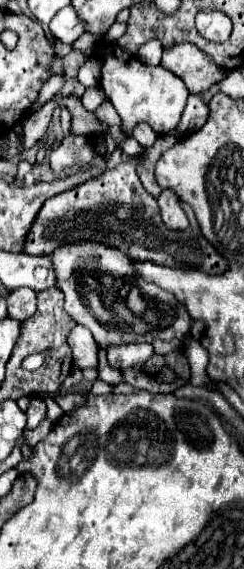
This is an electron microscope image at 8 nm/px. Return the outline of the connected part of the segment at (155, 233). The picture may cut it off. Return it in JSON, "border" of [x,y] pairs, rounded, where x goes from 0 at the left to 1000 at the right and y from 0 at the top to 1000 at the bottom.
{"border":[[[549,281],[439,297],[414,311],[365,315],[250,343],[201,346],[119,402],[94,441],[119,448],[209,448],[234,434],[340,424],[480,434],[570,459],[611,455],[693,469],[791,469],[865,483],[930,476],[922,452],[848,420],[807,420],[775,406],[676,402],[643,350],[578,325]]]}

